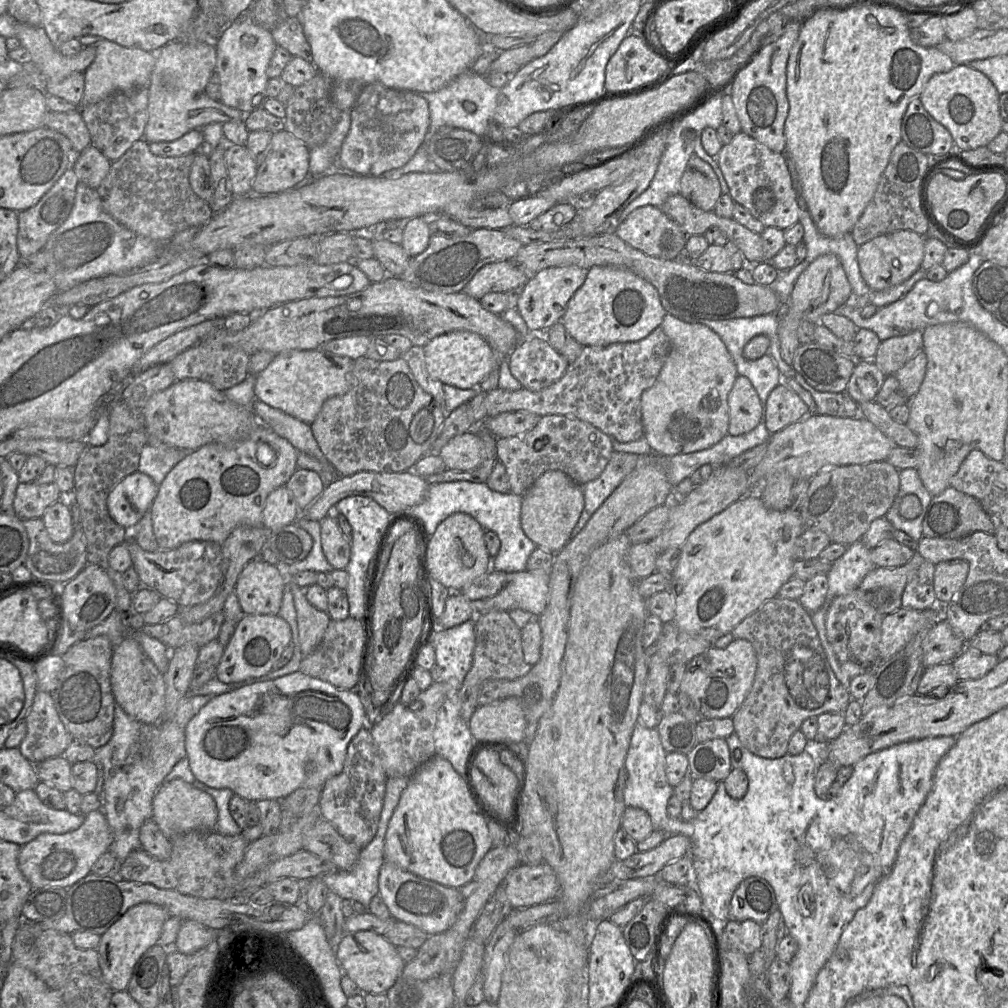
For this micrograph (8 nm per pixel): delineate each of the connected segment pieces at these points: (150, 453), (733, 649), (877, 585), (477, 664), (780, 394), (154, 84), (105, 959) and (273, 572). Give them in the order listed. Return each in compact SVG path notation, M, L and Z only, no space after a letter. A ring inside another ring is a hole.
M146 445L141 452L137 471L147 474L157 485L160 485L172 468L192 451L195 450Z
M734 639L724 649L712 645L687 663L679 691L692 700L700 720L732 718L752 687L756 668L756 652L748 640Z
M915 552L914 557L898 568L876 567L861 581L862 590L871 605L882 615L890 615L902 607L902 595L925 559Z
M501 610L477 613L474 620L475 647L471 668L464 677L459 690L461 716L468 723L473 712L479 706L478 694L482 684L489 679L514 680L526 675L531 665L525 662L522 645L521 629L510 618L508 612Z
M778 385L767 398L763 422L772 435L809 414L811 414L810 409L795 392L783 385Z
M174 40L161 47L155 56L149 82L148 120L143 135L148 143L175 141L187 132L201 129L210 123L245 122L249 113L229 107L220 100L213 100L206 93L206 85L216 67L215 42ZM166 70L171 70L180 79L180 88L176 92L168 92L163 85Z
M140 903L128 909L101 935L96 949L99 965L104 980L113 991L127 989L135 964L149 948L157 944L163 924L169 917L167 911L159 905Z
M255 558L242 570L234 591L245 614L278 615L284 588L283 570Z

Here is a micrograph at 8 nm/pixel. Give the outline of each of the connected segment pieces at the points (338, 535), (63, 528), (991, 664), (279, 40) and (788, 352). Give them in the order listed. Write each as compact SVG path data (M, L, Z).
M328 514L321 523L321 545L323 553L333 569L345 569L351 555L351 543L344 536L338 515Z
M74 489L72 493L48 506L42 515L45 528L50 539L57 543L66 543L73 535L73 519L71 503L75 502Z
M966 647L965 650L953 660L952 665L959 681L964 681L981 678L991 671L999 662L998 654L987 655Z
M288 17L271 30L275 43L287 49L292 55L313 63L311 46L308 43L300 17Z
M834 254L817 257L798 277L788 300L787 312L779 318L778 336L781 357L791 365L800 342L797 329L804 322L817 323L821 316L833 313L838 307L850 303L854 295L839 258Z

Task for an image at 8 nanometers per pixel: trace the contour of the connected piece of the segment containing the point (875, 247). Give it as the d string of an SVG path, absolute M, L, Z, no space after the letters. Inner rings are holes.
M897 230L877 236L858 247L857 260L860 273L871 291L881 291L898 285L911 277L924 256L925 236L911 230Z

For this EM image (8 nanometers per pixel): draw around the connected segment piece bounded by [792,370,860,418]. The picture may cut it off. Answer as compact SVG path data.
M795 370L792 378L811 394L816 404L817 414L844 418L854 418L860 415L858 404L846 391L839 393L817 391Z

